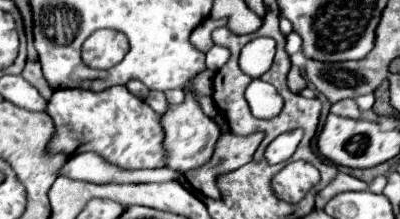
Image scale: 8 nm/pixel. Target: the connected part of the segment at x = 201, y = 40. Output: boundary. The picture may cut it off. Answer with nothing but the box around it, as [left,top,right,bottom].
[191,19,223,51]

